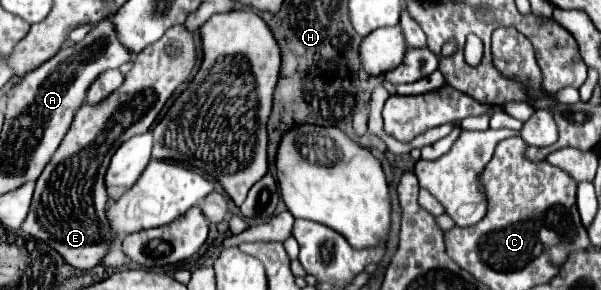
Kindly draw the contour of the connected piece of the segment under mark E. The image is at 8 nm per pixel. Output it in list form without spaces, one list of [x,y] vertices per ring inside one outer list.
[[[174,25],[160,41],[138,53],[116,93],[110,93],[104,101],[100,101],[100,105],[88,105],[88,101],[84,101],[84,105],[74,113],[74,121],[58,151],[44,167],[40,181],[36,181],[32,207],[22,231],[46,241],[72,267],[92,269],[100,265],[110,249],[110,243],[116,241],[116,235],[106,219],[108,191],[104,185],[104,173],[112,153],[116,153],[116,149],[130,137],[146,133],[152,127],[174,91],[192,79],[198,61],[200,53],[194,33],[184,25]]]

